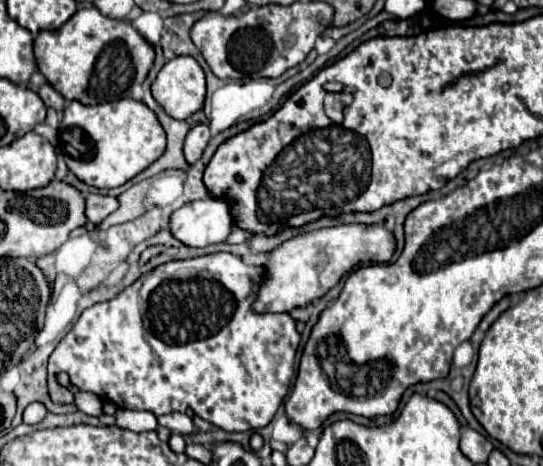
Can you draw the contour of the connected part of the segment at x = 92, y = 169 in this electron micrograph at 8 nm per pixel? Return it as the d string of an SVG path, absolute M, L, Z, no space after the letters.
M118 99L100 105L82 105L72 101L64 109L58 129L56 155L86 185L112 189L124 185L152 165L164 153L164 149L164 129L142 101Z

